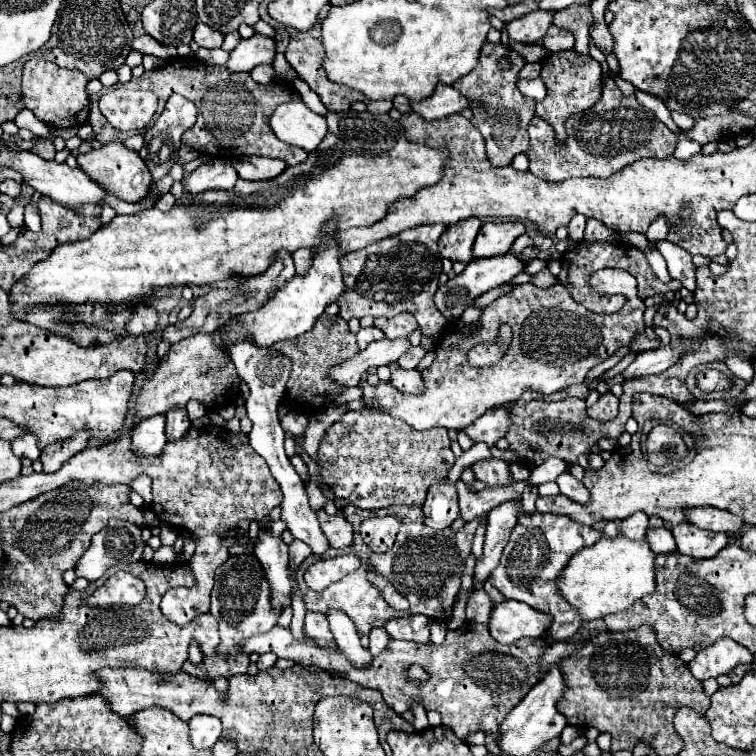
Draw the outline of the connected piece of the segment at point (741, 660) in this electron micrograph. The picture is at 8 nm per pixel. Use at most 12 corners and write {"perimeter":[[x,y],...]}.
{"perimeter":[[725,638],[689,662],[697,680],[751,664],[745,646]]}

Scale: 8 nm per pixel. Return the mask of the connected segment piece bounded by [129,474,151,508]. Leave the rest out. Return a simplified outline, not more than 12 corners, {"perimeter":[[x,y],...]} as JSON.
{"perimeter":[[141,474],[129,488],[141,494],[145,508],[151,504],[151,478]]}

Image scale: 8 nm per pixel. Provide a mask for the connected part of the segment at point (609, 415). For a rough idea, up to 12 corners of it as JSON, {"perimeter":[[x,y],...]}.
{"perimeter":[[605,392],[587,414],[597,420],[617,416],[619,398]]}

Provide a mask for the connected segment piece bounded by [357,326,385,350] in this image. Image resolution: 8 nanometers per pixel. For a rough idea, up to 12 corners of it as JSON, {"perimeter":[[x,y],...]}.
{"perimeter":[[375,326],[357,332],[357,344],[361,350],[369,342],[385,338]]}

